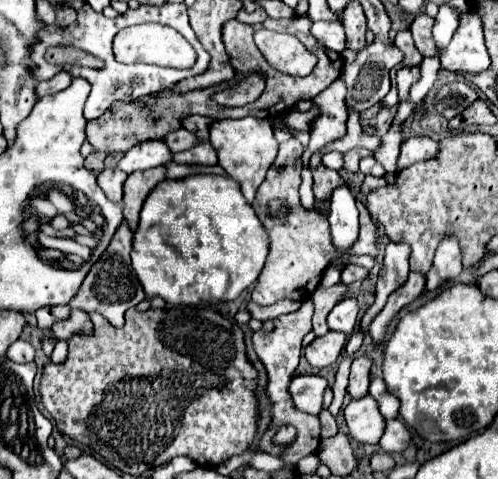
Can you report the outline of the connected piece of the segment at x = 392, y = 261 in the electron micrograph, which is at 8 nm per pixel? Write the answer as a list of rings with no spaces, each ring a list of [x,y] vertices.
[[[390,242],[390,244],[386,246],[384,266],[382,266],[382,270],[380,270],[378,284],[376,284],[376,300],[374,300],[374,304],[366,310],[366,314],[362,316],[362,320],[360,320],[360,330],[354,332],[354,334],[350,336],[350,340],[348,340],[348,344],[346,344],[346,354],[348,354],[348,356],[352,356],[352,354],[360,348],[366,330],[370,328],[372,320],[382,312],[382,308],[386,306],[388,296],[390,296],[396,288],[400,288],[402,284],[406,284],[408,274],[410,274],[410,270],[408,270],[408,256],[410,256],[410,248],[408,248],[406,244],[394,244],[394,242]]]

